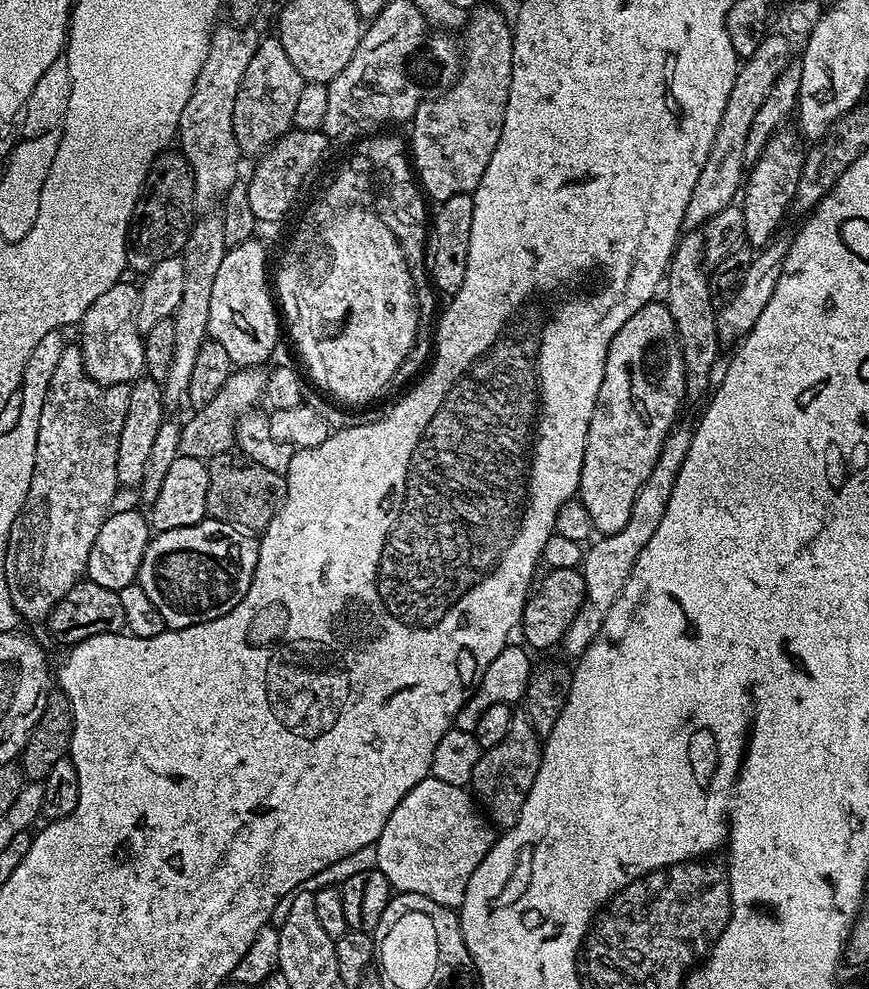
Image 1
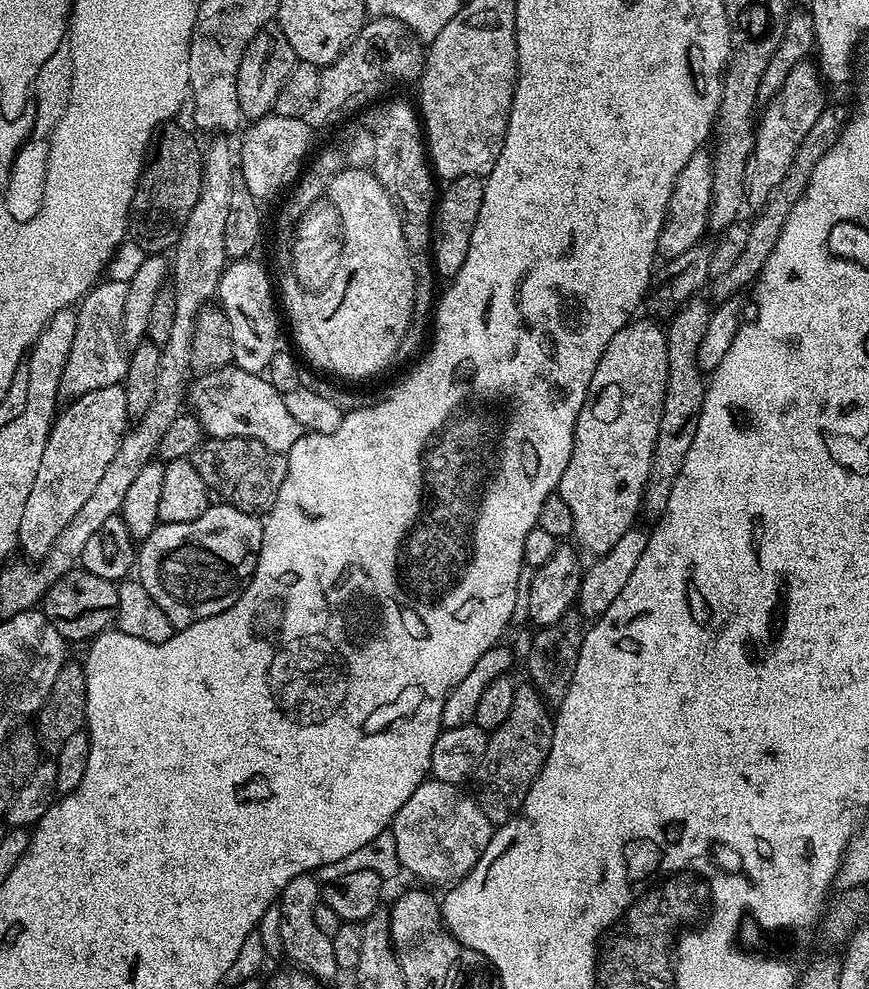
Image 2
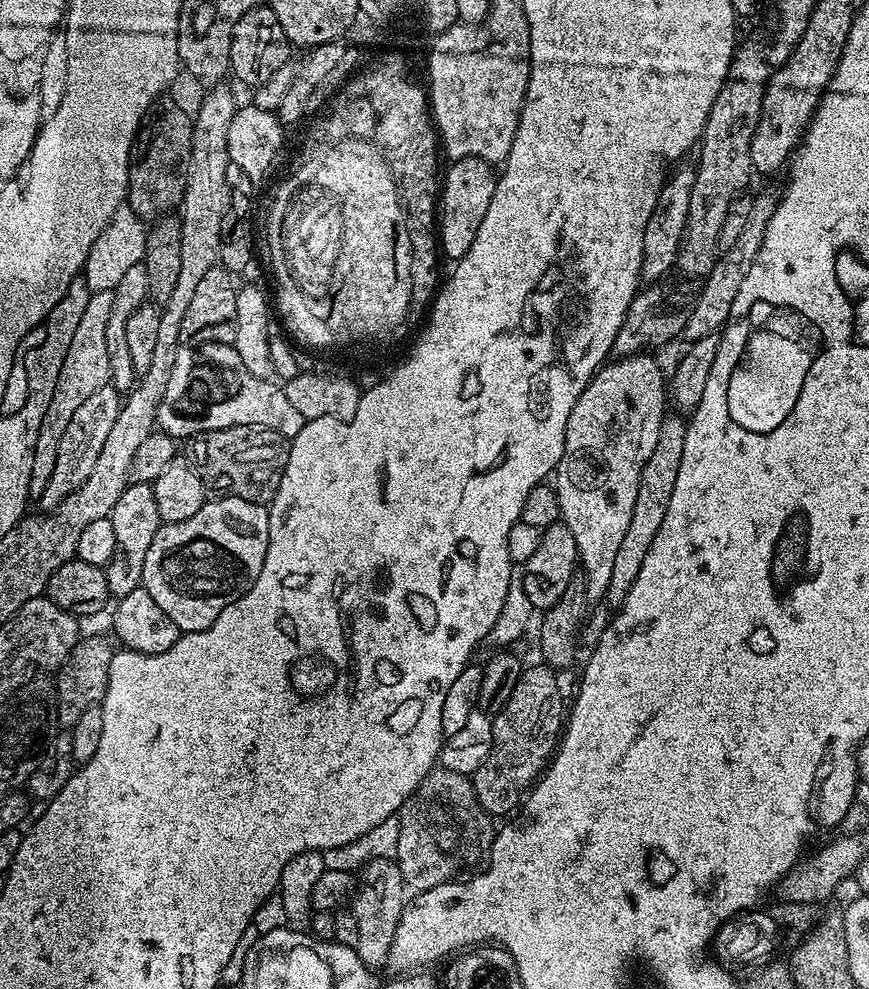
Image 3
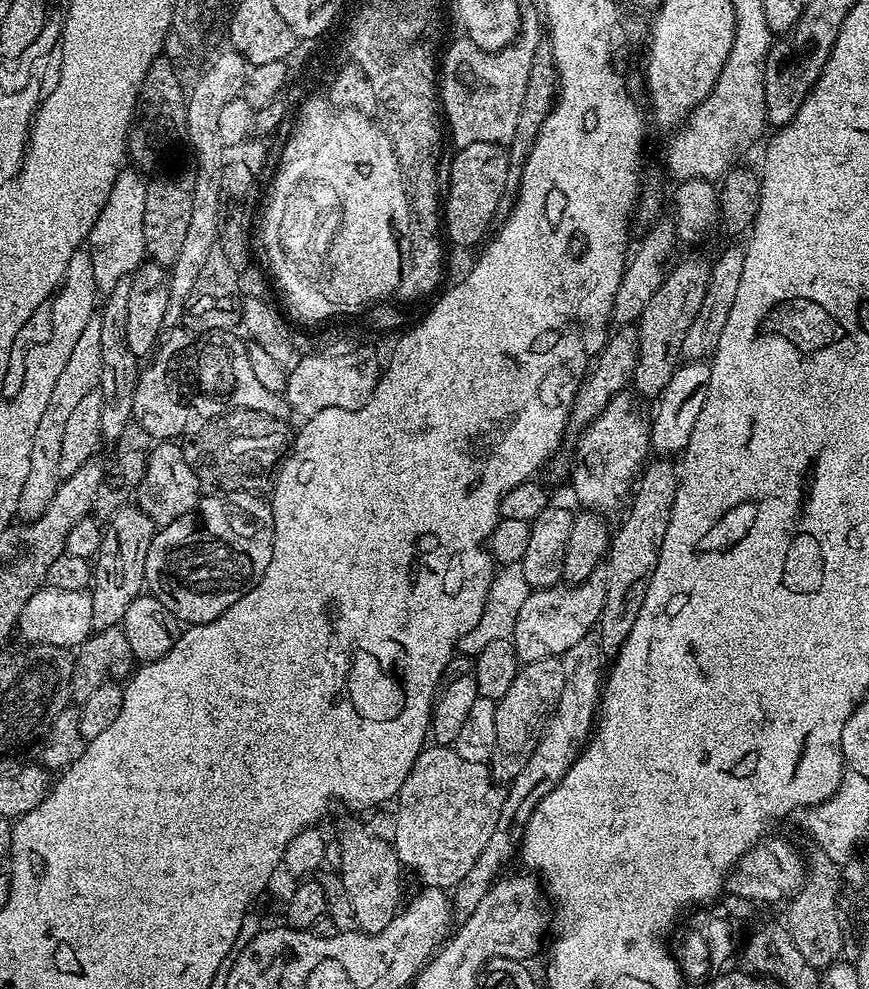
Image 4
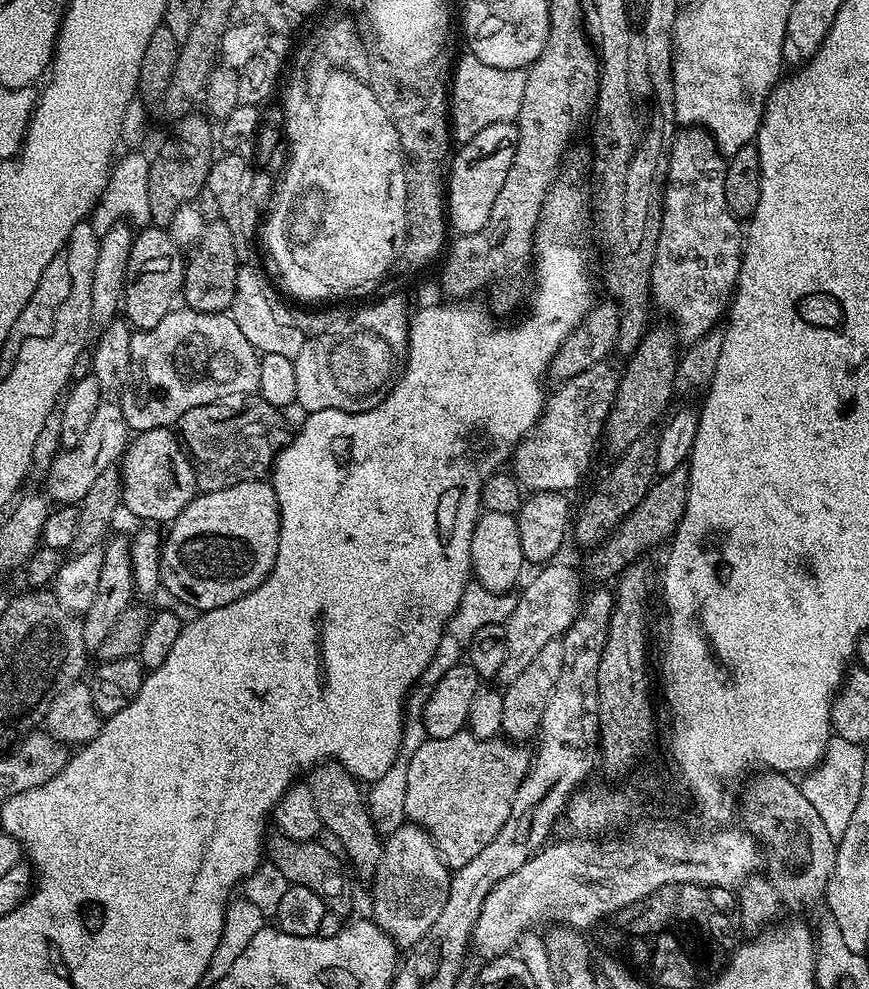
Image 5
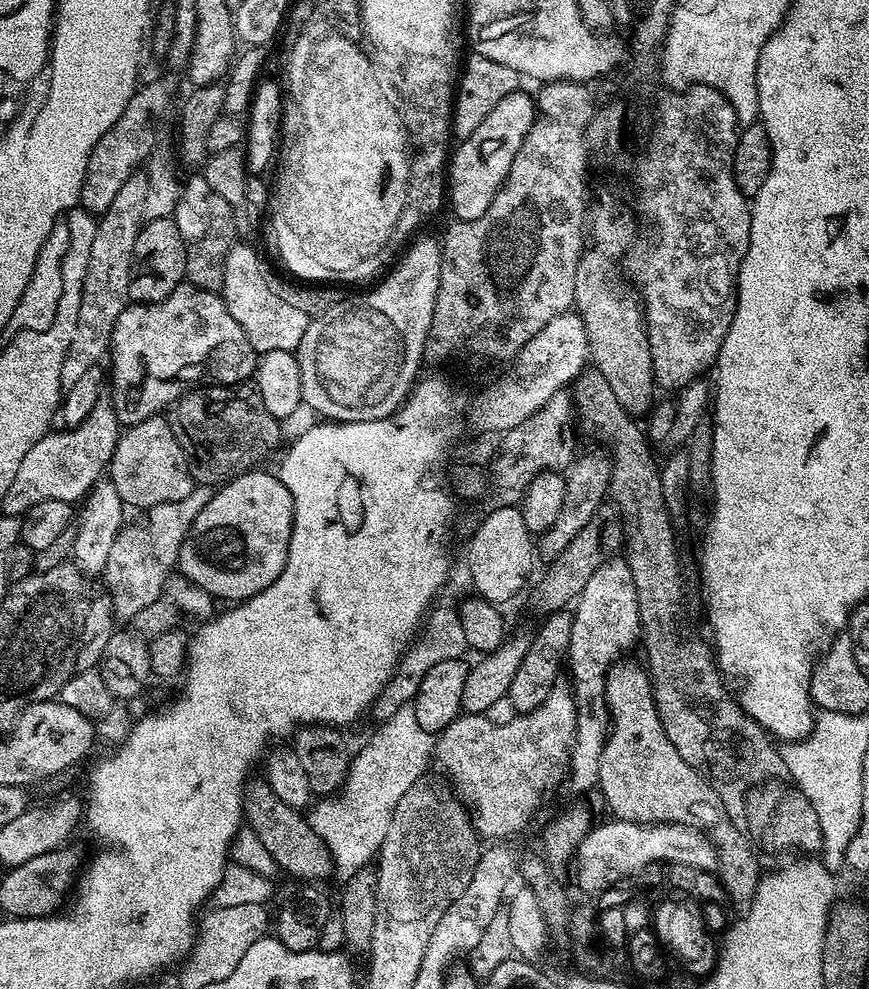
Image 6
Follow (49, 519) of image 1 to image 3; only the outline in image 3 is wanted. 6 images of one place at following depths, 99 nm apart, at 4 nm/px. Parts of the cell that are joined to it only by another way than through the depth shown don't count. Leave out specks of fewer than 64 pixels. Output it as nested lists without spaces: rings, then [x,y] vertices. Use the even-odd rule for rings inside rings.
[[[109,386],[102,390],[94,390],[78,410],[74,410],[74,418],[70,418],[70,426],[66,426],[66,434],[58,442],[58,458],[54,462],[54,472],[50,474],[50,480],[46,482],[46,488],[38,497],[41,509],[51,510],[56,508],[64,499],[86,478],[90,476],[90,470],[94,470],[94,462],[98,462],[98,454],[102,454],[102,445],[110,435],[110,429],[114,426],[114,418],[118,418],[120,405],[122,403],[121,393]]]

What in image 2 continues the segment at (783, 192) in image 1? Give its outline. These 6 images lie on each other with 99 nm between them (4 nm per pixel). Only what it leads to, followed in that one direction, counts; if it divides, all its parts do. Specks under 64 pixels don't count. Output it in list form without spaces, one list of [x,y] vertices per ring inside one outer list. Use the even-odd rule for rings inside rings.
[[[811,59],[804,60],[782,84],[782,90],[763,107],[755,125],[755,144],[748,165],[748,175],[745,178],[745,198],[747,207],[759,210],[773,194],[775,188],[786,176],[802,140],[814,122],[822,114],[826,105],[824,99],[825,81],[822,79],[819,67]]]

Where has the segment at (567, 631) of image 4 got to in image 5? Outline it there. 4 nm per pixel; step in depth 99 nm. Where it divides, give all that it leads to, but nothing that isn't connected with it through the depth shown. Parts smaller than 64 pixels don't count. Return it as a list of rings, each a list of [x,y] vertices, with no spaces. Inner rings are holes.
[[[554,562],[543,565],[528,586],[519,589],[513,613],[504,624],[506,662],[502,662],[495,675],[497,681],[501,680],[501,685],[507,686],[510,682],[514,682],[514,678],[518,678],[518,674],[522,674],[526,666],[530,666],[531,659],[542,650],[543,646],[563,637],[579,615],[582,607],[580,578],[574,569],[558,565]]]

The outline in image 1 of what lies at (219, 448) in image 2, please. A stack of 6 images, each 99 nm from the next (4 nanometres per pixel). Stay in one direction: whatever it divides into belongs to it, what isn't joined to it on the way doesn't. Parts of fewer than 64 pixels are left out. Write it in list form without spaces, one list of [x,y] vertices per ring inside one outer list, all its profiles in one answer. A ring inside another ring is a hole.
[[[224,452],[207,461],[208,493],[206,506],[208,516],[213,520],[221,520],[233,524],[235,528],[245,530],[263,530],[276,516],[276,511],[284,505],[288,493],[288,481],[283,475],[274,470],[266,470],[258,462],[249,460],[243,454]]]

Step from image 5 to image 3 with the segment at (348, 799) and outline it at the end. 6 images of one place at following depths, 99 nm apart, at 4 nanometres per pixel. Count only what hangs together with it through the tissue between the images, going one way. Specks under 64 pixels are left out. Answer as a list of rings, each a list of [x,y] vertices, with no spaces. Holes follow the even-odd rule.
[[[395,859],[371,860],[363,865],[364,873],[359,873],[360,885],[350,907],[354,919],[358,922],[356,953],[360,955],[367,968],[379,970],[388,964],[390,946],[394,946],[394,930],[398,930],[398,922],[404,913],[406,887]]]

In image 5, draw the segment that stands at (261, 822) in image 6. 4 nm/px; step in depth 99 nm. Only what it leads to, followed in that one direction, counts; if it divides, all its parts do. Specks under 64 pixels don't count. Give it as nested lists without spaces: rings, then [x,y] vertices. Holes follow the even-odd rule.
[[[279,834],[273,836],[273,840],[271,837],[267,841],[266,856],[274,867],[285,875],[289,885],[297,884],[306,886],[306,890],[314,890],[314,894],[318,894],[318,898],[324,900],[327,911],[338,914],[341,918],[351,917],[353,915],[351,914],[352,884],[348,881],[350,872],[345,861],[335,851],[328,849],[319,839],[291,840]]]

